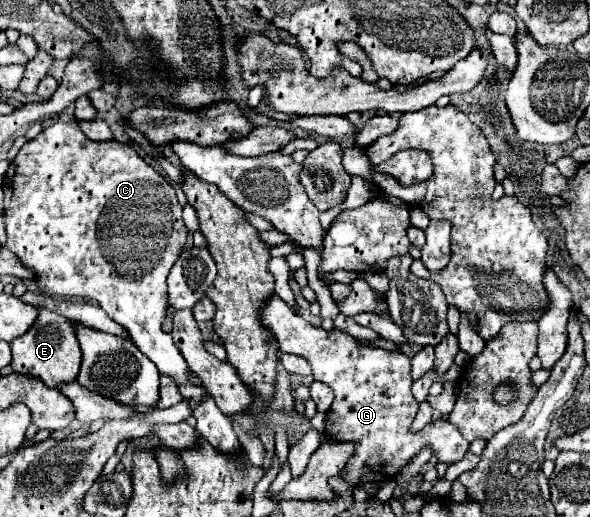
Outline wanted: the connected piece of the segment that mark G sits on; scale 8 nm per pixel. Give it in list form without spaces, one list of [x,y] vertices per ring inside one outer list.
[[[270,296],[270,300],[266,300],[266,308],[262,308],[262,324],[266,324],[266,328],[270,328],[270,332],[274,332],[274,340],[278,340],[278,350],[280,352],[296,354],[296,356],[302,356],[304,360],[308,360],[308,364],[312,366],[314,380],[320,380],[320,382],[328,384],[334,390],[336,398],[332,402],[332,408],[328,410],[326,436],[330,440],[338,440],[338,442],[350,442],[350,440],[358,442],[358,448],[356,448],[354,456],[350,458],[348,466],[340,474],[346,482],[358,486],[362,482],[394,480],[396,474],[426,444],[430,444],[434,448],[434,454],[438,456],[440,462],[454,464],[466,454],[468,444],[460,436],[458,428],[454,428],[444,418],[428,424],[422,432],[416,432],[416,434],[410,432],[410,424],[412,424],[412,420],[414,420],[414,416],[418,412],[418,402],[414,400],[414,396],[410,392],[410,386],[412,386],[410,358],[402,350],[390,352],[390,350],[382,350],[382,348],[374,348],[374,346],[364,346],[364,344],[358,344],[346,332],[340,332],[340,330],[326,332],[324,328],[316,328],[316,326],[308,324],[304,318],[300,318],[296,312],[292,312],[292,308],[280,296]]]

